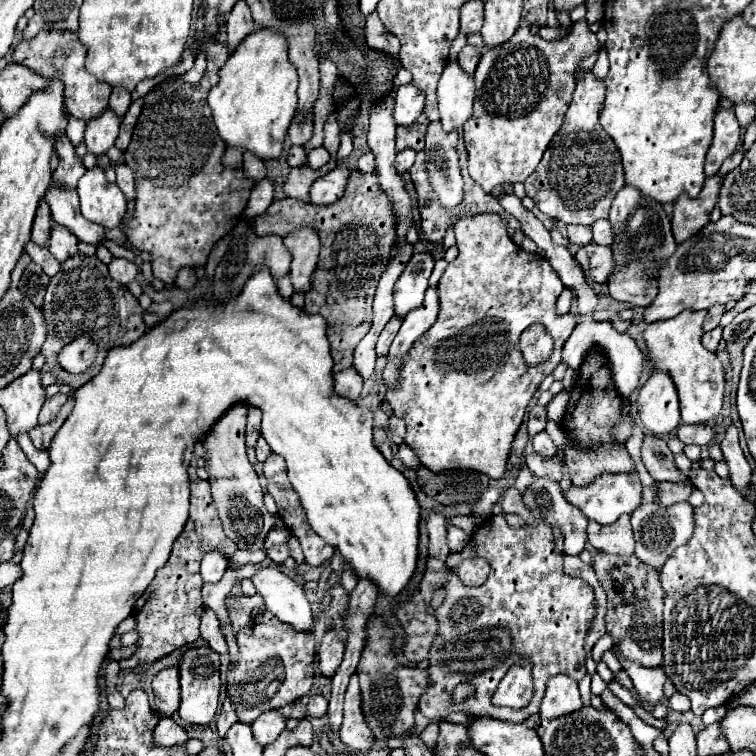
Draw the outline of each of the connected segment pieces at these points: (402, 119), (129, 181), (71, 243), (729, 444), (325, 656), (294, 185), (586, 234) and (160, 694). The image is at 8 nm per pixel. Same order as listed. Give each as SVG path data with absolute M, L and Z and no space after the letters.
M414 84L398 86L394 96L394 120L400 126L410 126L424 108L424 94L414 88Z
M118 164L116 166L116 182L120 186L120 190L124 192L126 200L134 200L136 196L136 186L134 186L134 174L126 164Z
M58 224L52 226L52 234L50 234L50 240L48 240L46 246L56 256L56 260L60 260L60 262L68 260L70 256L74 256L78 252L76 236L70 234L64 226L58 226Z
M730 424L724 432L724 440L722 440L722 452L724 452L724 460L730 468L730 478L732 484L746 496L746 486L750 482L752 476L752 468L748 464L748 460L742 454L742 448L738 444L738 430L734 424Z
M328 632L322 638L320 652L318 652L318 668L320 668L322 678L326 680L334 678L336 670L342 664L342 656L344 656L344 642L334 632Z
M292 168L292 172L288 174L282 190L284 190L286 198L298 198L302 202L308 202L310 184L312 182L302 182L302 168Z
M566 226L568 230L568 240L572 244L578 244L578 246L584 246L584 244L590 244L592 242L592 230L590 226Z
M170 666L154 676L152 682L154 704L158 716L172 716L180 704L180 684L178 684L178 666Z

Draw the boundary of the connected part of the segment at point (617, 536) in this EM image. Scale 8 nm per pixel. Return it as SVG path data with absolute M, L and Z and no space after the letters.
M620 516L614 524L602 526L588 522L588 542L606 554L630 556L634 554L634 536L630 528L630 516Z

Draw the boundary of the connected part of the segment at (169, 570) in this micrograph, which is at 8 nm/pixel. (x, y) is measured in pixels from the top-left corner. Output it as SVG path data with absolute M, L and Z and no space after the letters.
M190 478L190 520L194 522L192 532L182 532L176 538L176 544L172 548L168 564L160 568L152 584L146 588L146 592L140 596L140 600L134 606L134 616L138 620L136 630L140 632L138 648L128 658L122 660L122 668L136 668L140 662L154 662L166 654L170 654L174 648L180 648L184 644L194 642L200 636L200 616L204 610L202 602L202 578L200 578L200 560L208 552L222 552L222 556L230 558L238 548L236 544L224 536L220 518L212 506L210 498L210 486L206 480Z

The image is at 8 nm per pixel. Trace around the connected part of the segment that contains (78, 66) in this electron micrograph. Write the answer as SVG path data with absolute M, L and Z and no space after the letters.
M46 30L40 32L36 38L32 40L22 40L16 48L14 48L14 62L28 66L32 72L46 76L46 66L50 63L60 72L60 78L64 80L64 98L66 98L66 110L70 112L70 116L90 122L94 118L98 118L100 114L106 112L108 108L108 98L112 88L104 82L98 82L92 74L86 72L84 68L84 58L86 58L86 48L80 44L78 40L78 32L56 32L56 30Z

